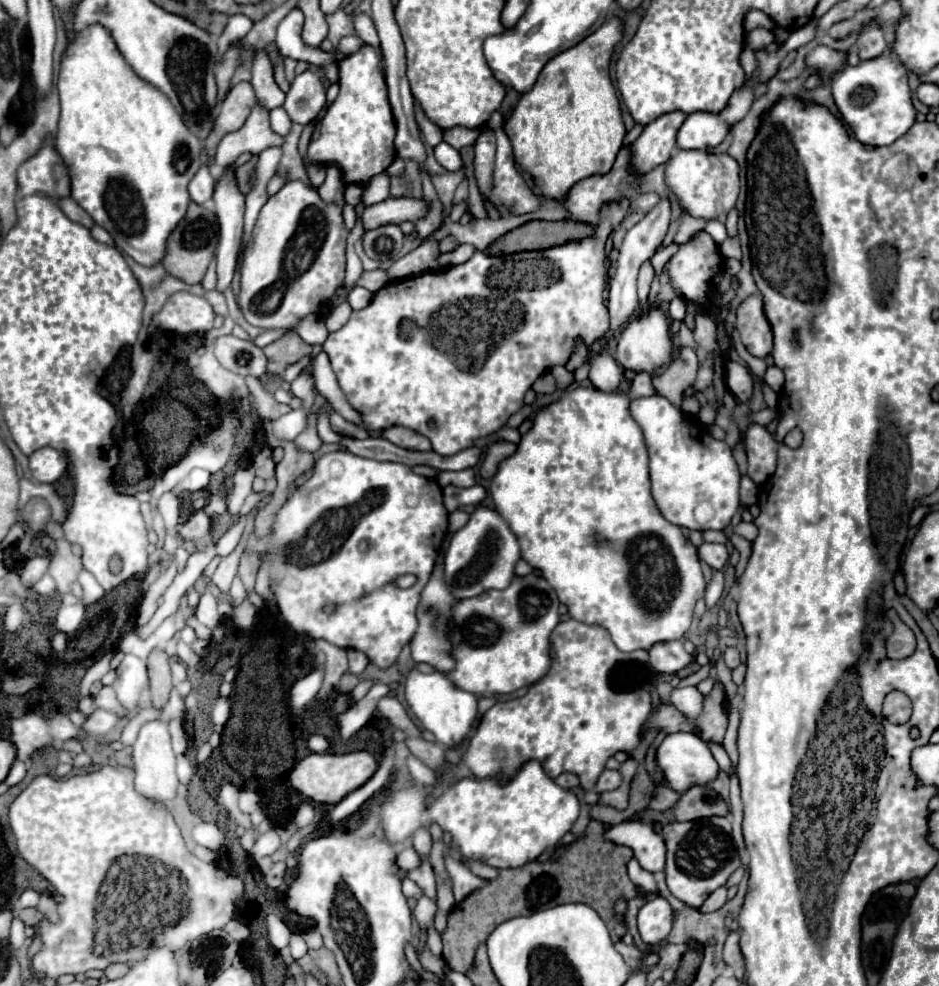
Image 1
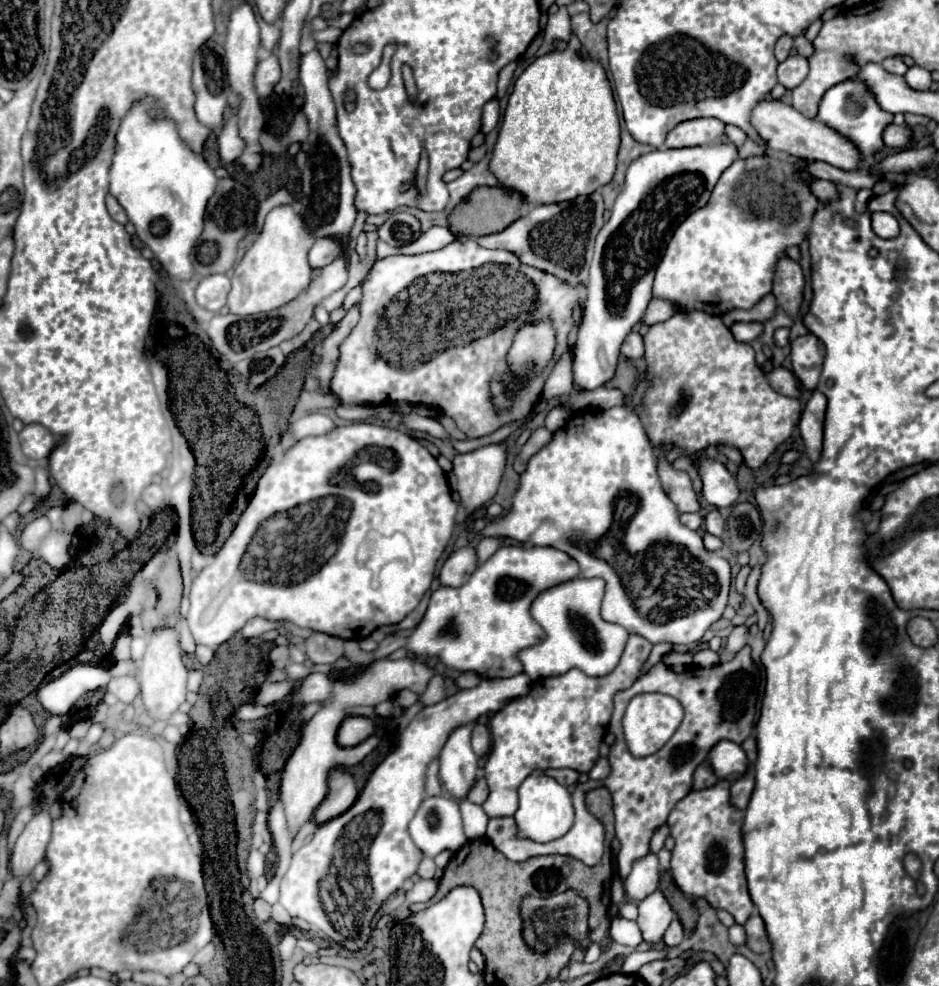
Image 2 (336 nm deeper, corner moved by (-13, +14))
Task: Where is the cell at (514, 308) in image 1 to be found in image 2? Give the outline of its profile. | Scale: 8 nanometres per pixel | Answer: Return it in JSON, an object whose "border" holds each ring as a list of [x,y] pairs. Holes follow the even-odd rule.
{"border":[[[456,239],[438,251],[374,259],[366,279],[362,281],[360,321],[340,347],[338,367],[332,379],[332,393],[342,405],[392,405],[396,401],[408,401],[414,405],[424,403],[454,419],[458,429],[468,439],[490,435],[510,421],[524,419],[532,411],[532,405],[540,399],[542,385],[548,377],[548,373],[542,373],[540,377],[534,377],[528,383],[518,383],[516,387],[514,379],[506,375],[504,357],[516,329],[520,329],[520,325],[550,317],[558,339],[552,359],[554,365],[556,359],[566,351],[566,337],[572,327],[572,307],[574,303],[584,305],[584,297],[586,285],[576,285],[576,289],[572,289],[570,285],[556,281],[556,277],[550,273],[540,273],[538,269],[520,263],[516,255],[504,249],[480,247],[474,239]],[[386,361],[428,363],[414,369],[394,369]],[[492,379],[500,379],[506,383],[508,391],[514,393],[514,407],[504,415],[498,415],[490,401],[488,385]]]}

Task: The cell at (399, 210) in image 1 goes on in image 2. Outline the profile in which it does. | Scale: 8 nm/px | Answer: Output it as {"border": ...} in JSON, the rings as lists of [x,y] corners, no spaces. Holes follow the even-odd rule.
{"border":[[[318,239],[308,251],[308,263],[312,269],[318,269],[320,265],[328,265],[332,257],[336,257],[336,245],[332,245],[332,241]]]}

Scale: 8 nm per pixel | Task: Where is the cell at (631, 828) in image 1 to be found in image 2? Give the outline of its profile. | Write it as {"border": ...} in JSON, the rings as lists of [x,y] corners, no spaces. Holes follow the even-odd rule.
{"border":[[[648,853],[646,857],[634,861],[632,871],[622,883],[622,889],[630,901],[638,903],[658,889],[658,881],[660,881],[658,857],[654,853]]]}

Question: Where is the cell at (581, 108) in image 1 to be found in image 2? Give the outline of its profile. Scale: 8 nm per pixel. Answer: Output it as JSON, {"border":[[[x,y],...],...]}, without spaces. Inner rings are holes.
{"border":[[[574,35],[574,39],[570,37],[568,47],[564,51],[552,51],[552,53],[548,53],[548,55],[538,57],[536,61],[532,61],[522,71],[522,75],[516,79],[514,91],[510,93],[510,99],[508,99],[508,105],[506,105],[506,111],[504,111],[504,119],[502,119],[502,125],[500,125],[500,131],[498,131],[498,139],[496,139],[496,145],[494,145],[494,151],[492,151],[490,171],[500,181],[502,187],[518,191],[522,195],[522,199],[524,199],[526,205],[550,205],[550,203],[560,203],[560,201],[572,201],[578,195],[590,195],[598,187],[606,185],[612,179],[612,175],[614,175],[616,153],[618,153],[618,147],[620,147],[620,121],[618,121],[612,89],[610,89],[610,83],[606,79],[606,73],[604,73],[602,65],[598,65],[590,57],[588,59],[580,59],[578,51],[580,51],[580,41]]]}

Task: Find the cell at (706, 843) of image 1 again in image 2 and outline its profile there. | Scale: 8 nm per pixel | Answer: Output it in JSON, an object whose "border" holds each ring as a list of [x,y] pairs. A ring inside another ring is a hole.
{"border":[[[720,779],[714,787],[702,789],[702,791],[690,791],[682,801],[676,803],[676,807],[670,811],[666,825],[670,827],[670,835],[676,841],[676,847],[672,851],[672,877],[676,885],[692,897],[704,897],[714,909],[726,909],[734,915],[736,923],[746,923],[746,919],[754,911],[754,903],[750,899],[748,887],[746,887],[746,875],[744,875],[744,847],[742,847],[742,823],[744,823],[744,811],[736,809],[730,803],[730,783]]]}

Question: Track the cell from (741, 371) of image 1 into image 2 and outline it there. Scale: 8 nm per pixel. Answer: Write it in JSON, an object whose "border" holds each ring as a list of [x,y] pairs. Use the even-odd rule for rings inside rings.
{"border":[[[778,367],[778,369],[774,369],[772,373],[768,373],[768,383],[770,383],[772,389],[778,391],[780,395],[796,397],[796,399],[800,399],[800,395],[802,395],[796,377],[792,375],[792,371],[788,371],[788,369],[784,369],[784,367]]]}

